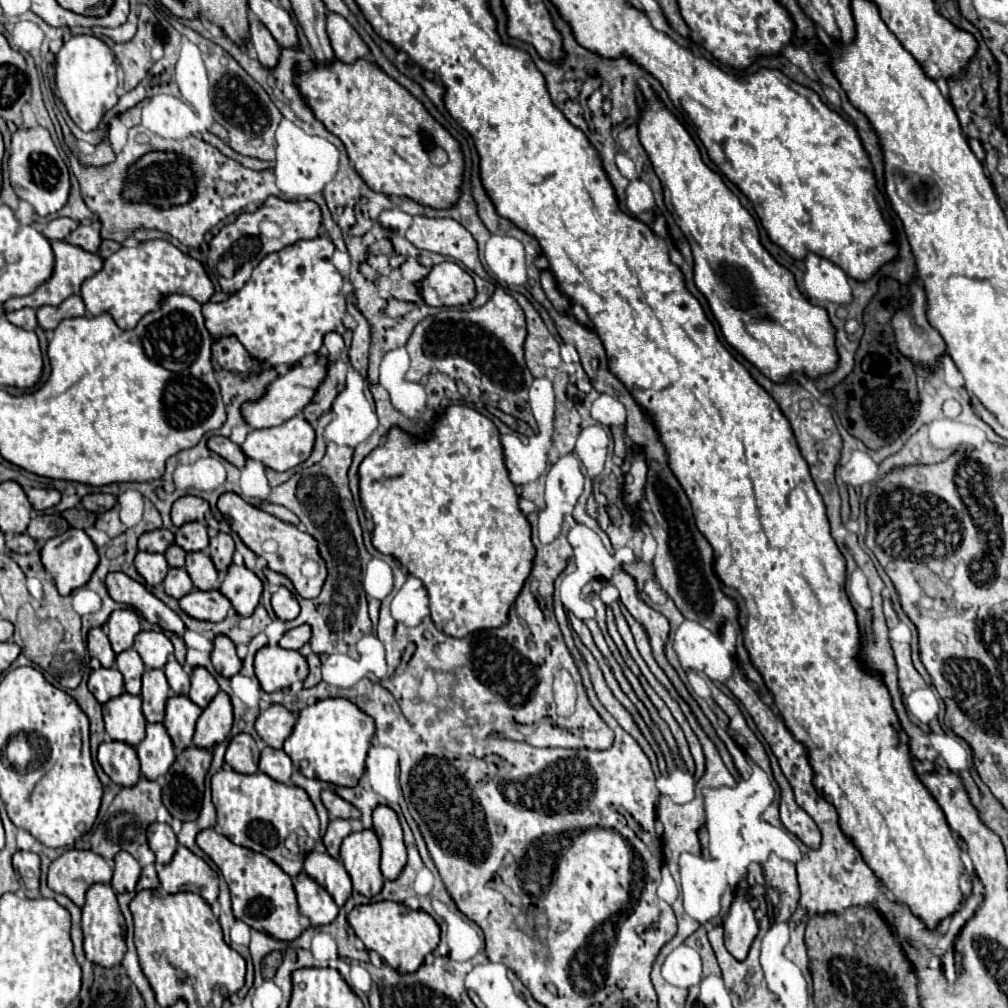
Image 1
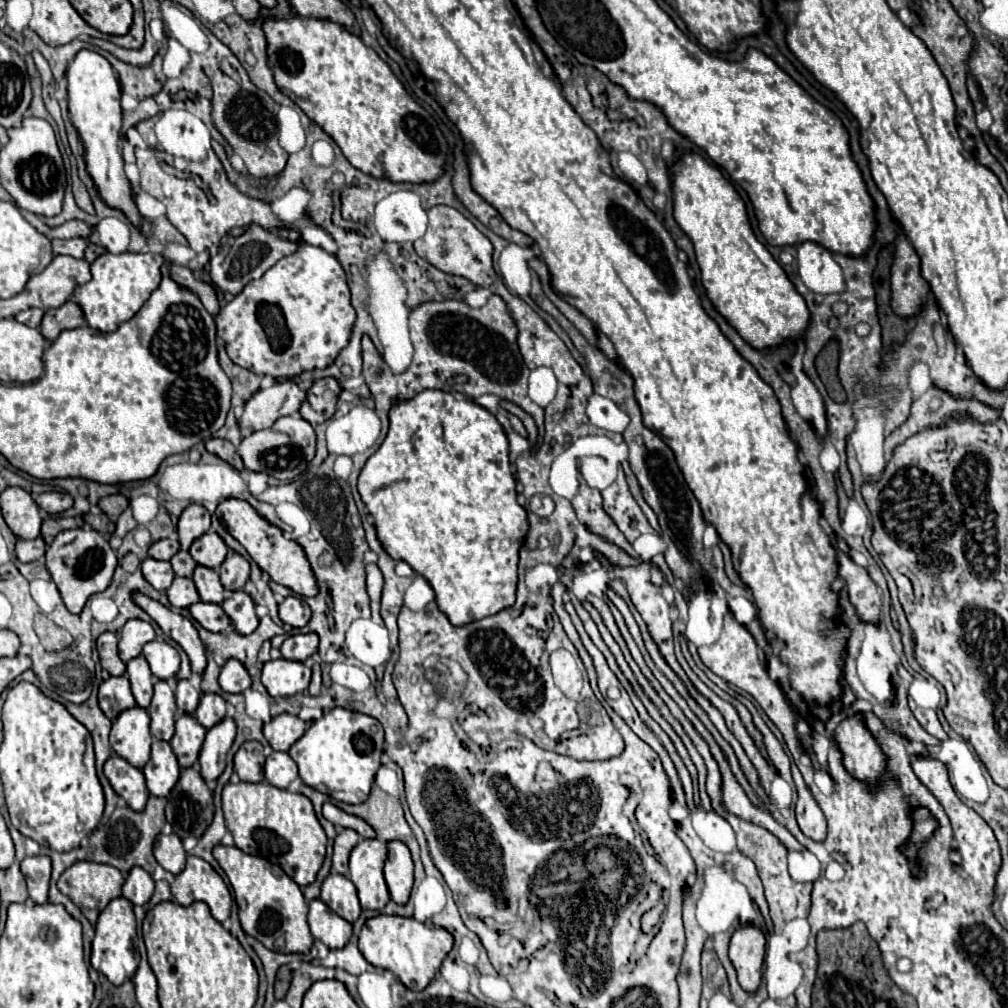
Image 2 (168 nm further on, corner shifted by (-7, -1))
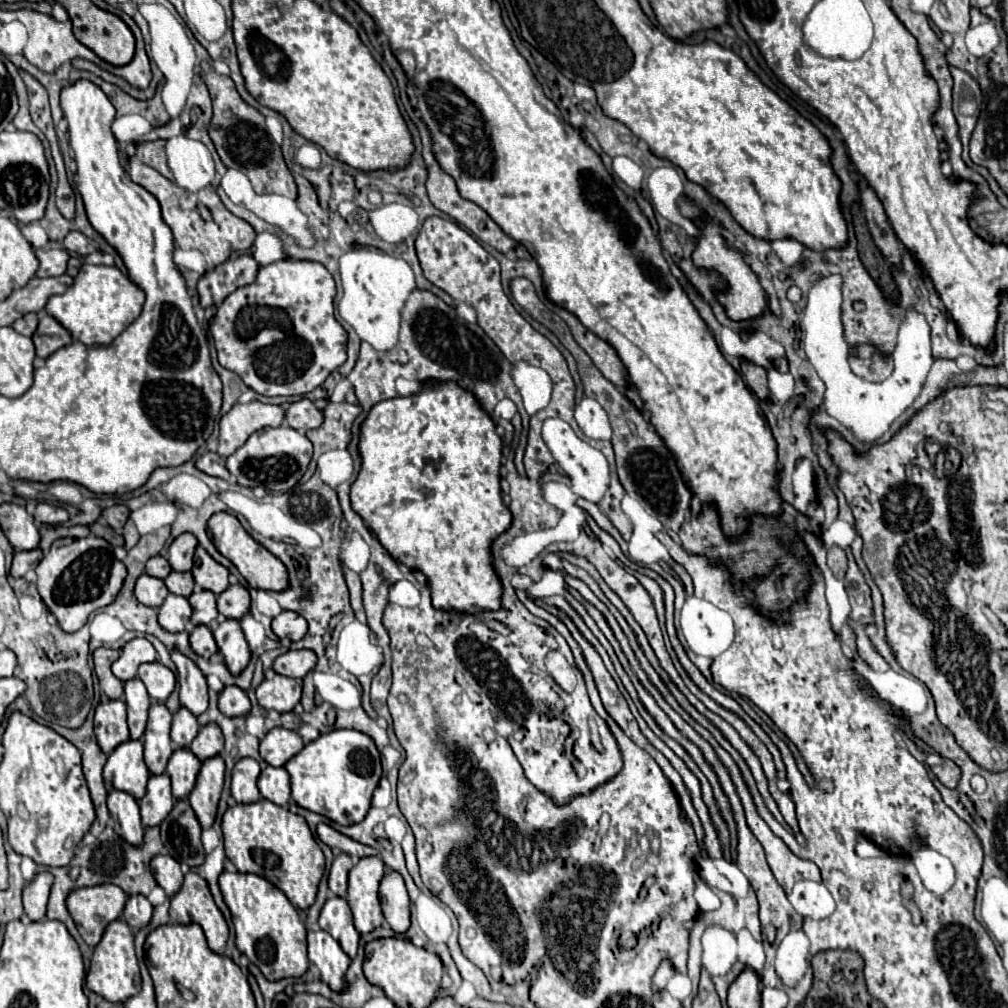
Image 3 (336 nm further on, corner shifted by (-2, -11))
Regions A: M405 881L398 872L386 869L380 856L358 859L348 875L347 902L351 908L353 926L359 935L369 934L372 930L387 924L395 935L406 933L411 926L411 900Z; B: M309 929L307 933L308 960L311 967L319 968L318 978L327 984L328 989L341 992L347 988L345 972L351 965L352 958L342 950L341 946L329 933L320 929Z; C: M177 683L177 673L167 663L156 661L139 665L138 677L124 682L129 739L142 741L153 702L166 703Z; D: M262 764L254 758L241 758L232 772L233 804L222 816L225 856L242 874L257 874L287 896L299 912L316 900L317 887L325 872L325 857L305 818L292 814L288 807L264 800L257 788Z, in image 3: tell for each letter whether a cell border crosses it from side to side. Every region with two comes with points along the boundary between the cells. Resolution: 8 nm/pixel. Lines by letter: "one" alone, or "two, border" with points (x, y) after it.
A: two, border (387, 870), (380, 879), (378, 887), (379, 903), (385, 923)
B: one
C: two, border (138, 676), (146, 688), (148, 696), (153, 701)
D: two, border (262, 799), (252, 803), (236, 802), (233, 804)

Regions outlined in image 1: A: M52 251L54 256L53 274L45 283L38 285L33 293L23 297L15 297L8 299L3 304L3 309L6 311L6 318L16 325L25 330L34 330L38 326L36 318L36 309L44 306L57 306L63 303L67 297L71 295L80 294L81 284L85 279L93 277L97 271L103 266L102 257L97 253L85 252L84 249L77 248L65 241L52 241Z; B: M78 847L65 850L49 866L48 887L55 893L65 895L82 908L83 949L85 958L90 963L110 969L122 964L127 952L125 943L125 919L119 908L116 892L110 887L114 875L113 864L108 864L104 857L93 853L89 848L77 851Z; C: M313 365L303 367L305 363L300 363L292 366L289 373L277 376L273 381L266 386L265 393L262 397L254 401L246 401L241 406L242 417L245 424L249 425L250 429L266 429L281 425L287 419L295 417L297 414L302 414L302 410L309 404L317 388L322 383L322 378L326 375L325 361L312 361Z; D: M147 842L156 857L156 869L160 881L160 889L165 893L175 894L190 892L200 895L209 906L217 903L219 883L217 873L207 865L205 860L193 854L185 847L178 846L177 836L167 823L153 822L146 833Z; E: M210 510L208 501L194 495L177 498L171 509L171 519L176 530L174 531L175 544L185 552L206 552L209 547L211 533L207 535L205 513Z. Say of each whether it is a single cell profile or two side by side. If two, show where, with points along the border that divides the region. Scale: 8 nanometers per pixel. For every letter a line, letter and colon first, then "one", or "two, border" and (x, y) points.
A: two, border (35, 310), (25, 306), (6, 312)
B: two, border (109, 885), (95, 883), (85, 893), (82, 908)
C: one
D: two, border (178, 846), (169, 862), (156, 864)
E: two, border (204, 522), (192, 521), (176, 528)

